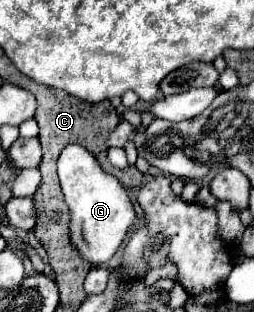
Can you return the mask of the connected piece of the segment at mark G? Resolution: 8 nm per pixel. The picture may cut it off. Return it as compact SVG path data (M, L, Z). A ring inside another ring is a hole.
M69 144L63 148L57 160L57 172L65 194L65 202L69 204L71 210L69 230L71 230L73 246L81 252L85 260L89 260L95 266L109 262L123 244L131 226L135 226L137 222L127 190L115 176L107 174L99 166L97 158L87 148L79 144L73 146Z

